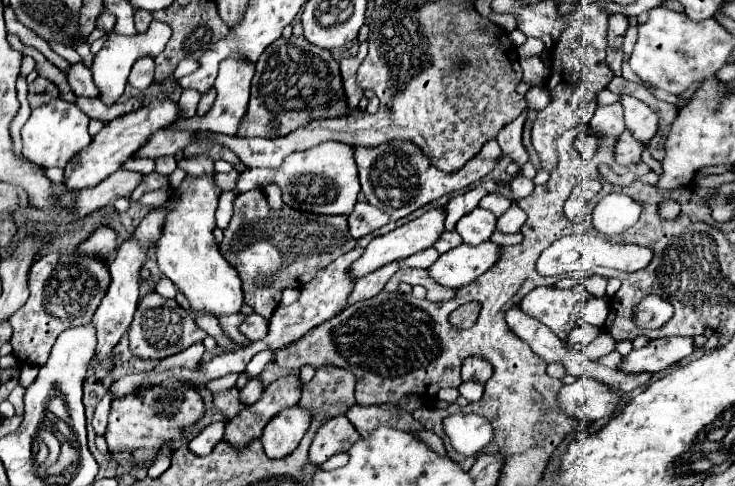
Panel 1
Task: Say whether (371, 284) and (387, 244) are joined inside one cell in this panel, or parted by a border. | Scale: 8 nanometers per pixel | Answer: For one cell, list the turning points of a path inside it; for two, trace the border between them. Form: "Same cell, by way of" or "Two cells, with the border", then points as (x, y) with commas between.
Two cells, with the border (354, 282), (366, 275), (373, 274), (374, 271), (377, 271), (380, 267), (385, 267), (388, 263), (393, 263), (394, 261), (399, 261), (400, 263)

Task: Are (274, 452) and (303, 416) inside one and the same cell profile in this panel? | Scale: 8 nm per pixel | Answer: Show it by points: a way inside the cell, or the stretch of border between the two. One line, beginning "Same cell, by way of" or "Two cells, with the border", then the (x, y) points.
Same cell, by way of (285, 437)

